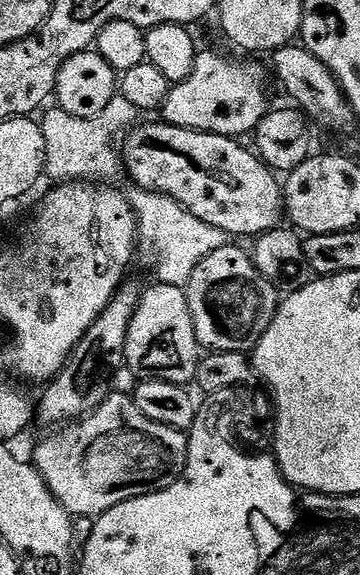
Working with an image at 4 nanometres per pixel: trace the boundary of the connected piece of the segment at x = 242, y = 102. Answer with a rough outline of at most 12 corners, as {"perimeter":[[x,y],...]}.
{"perimeter":[[200,49],[168,89],[170,126],[238,139],[268,112],[267,86]]}

